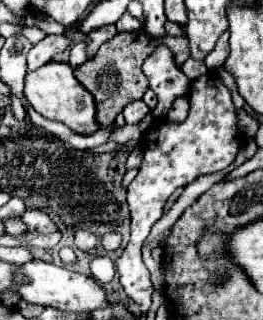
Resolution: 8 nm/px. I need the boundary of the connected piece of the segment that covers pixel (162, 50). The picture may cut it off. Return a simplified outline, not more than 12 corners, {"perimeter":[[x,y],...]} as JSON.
{"perimeter":[[166,46],[142,66],[158,98],[154,122],[166,118],[172,102],[190,88]]}

